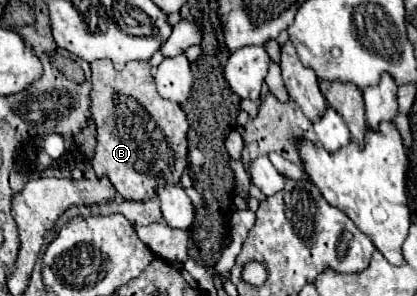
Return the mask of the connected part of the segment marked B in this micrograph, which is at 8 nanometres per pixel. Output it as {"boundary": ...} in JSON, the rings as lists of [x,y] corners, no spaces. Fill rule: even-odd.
{"boundary":[[[108,58],[90,63],[91,81],[91,120],[97,124],[97,148],[93,170],[99,178],[109,178],[121,198],[141,202],[155,196],[155,188],[167,184],[179,184],[187,170],[187,118],[177,102],[165,100],[155,90],[155,80],[151,76],[149,62],[129,62],[121,72],[113,68]]]}

